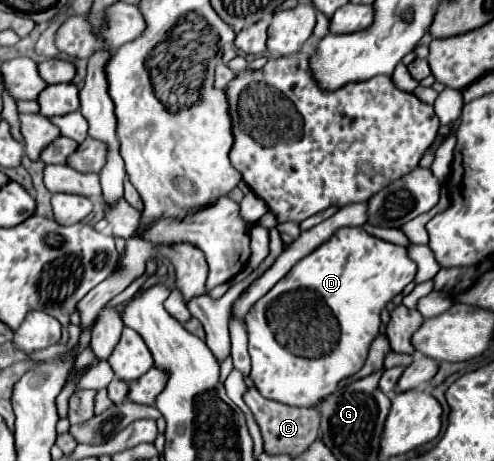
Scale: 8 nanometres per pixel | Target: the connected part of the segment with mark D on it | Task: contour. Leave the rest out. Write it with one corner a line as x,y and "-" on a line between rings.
344,226
342,230
336,230
332,234
330,240
326,240
322,246
318,246
318,250
314,250
312,254
308,254
306,258
302,258
302,262
298,262
290,274
286,274
286,278
282,278
266,296
262,296
254,306
252,310
248,312
246,316
246,330
248,330
248,352
250,352
250,358
252,358
252,372
250,372
250,378
256,386
256,390
268,398
268,400
274,400
274,402
280,402
280,404
288,404
288,406
318,406
318,402
322,402
322,398
328,398
340,380
344,378
350,378
352,374
356,374
364,362
366,362
366,356
368,356
368,348
372,344
372,340
378,336
380,332
380,314
382,310
398,296
402,294
402,290
414,282
414,276
416,276
416,262
410,260
406,248
402,246
396,246
392,242
386,242
386,240
380,240
380,238
374,238
370,236
364,228
350,228
350,226

